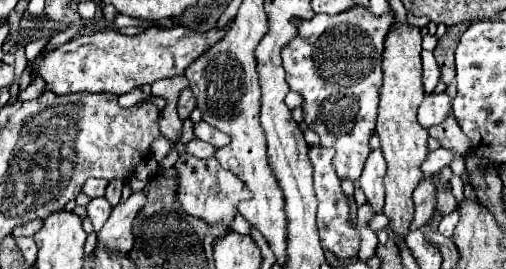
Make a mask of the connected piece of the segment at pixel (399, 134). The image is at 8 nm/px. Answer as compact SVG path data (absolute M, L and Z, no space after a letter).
M396 22L392 26L392 32L386 40L384 48L384 84L380 90L380 102L378 102L378 124L376 132L382 142L382 154L388 162L388 174L384 178L386 186L386 202L384 202L384 214L388 216L388 226L398 238L406 238L412 216L414 216L414 200L412 192L424 178L422 174L422 162L428 156L428 130L420 126L416 114L420 108L420 102L424 100L424 86L422 86L422 64L420 64L420 52L422 52L422 36L420 28Z

